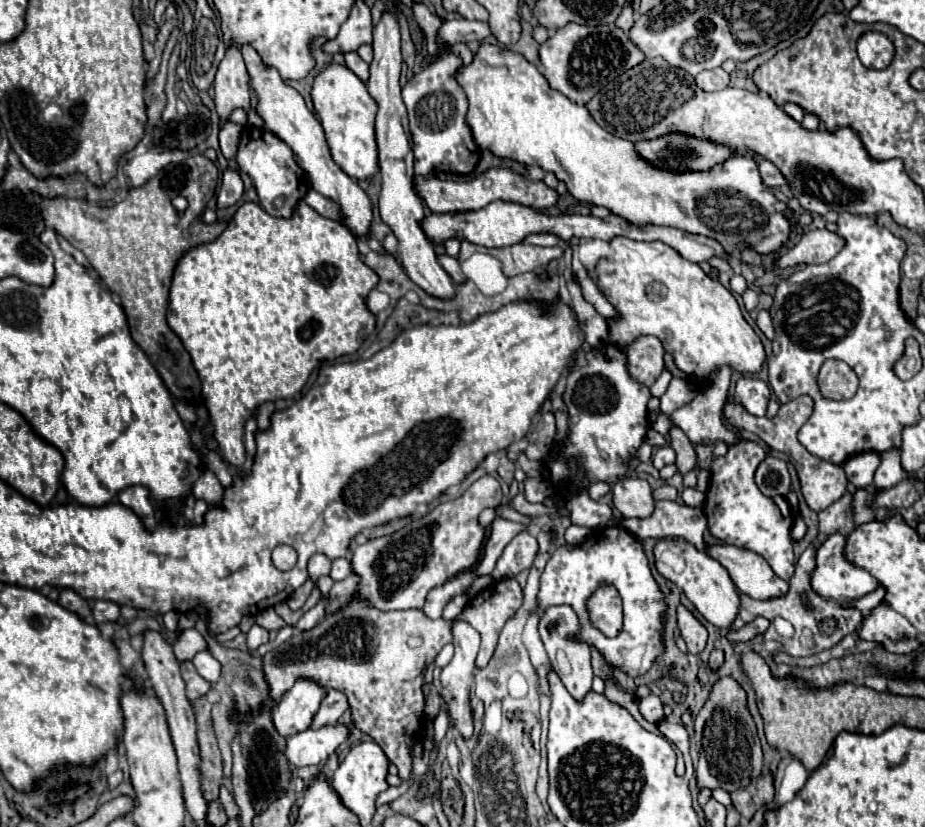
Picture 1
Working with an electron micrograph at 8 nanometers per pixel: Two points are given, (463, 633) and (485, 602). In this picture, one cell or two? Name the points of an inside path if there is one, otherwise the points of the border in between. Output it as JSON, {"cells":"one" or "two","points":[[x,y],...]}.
{"cells":"two","points":[[457,618],[461,620],[466,620],[480,634],[480,650],[478,651],[478,656],[475,660],[475,666],[477,670]]}

